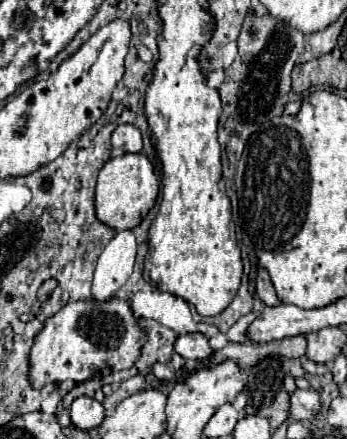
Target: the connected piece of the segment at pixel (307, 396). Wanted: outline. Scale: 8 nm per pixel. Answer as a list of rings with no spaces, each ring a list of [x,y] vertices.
[[[295,390],[291,394],[291,418],[293,420],[313,420],[319,414],[319,394],[315,390]]]

